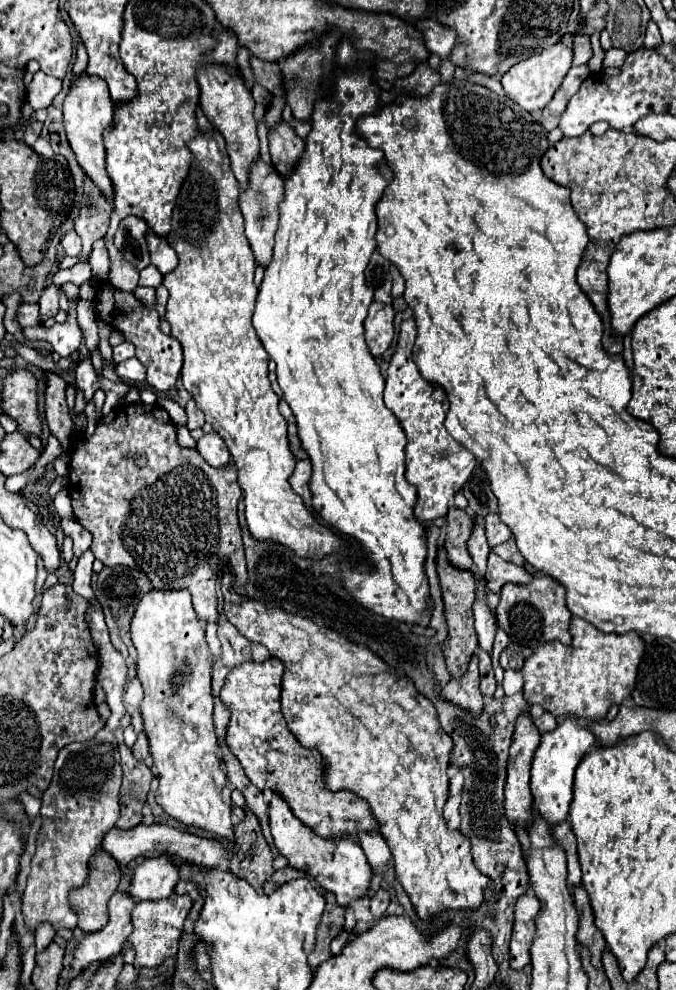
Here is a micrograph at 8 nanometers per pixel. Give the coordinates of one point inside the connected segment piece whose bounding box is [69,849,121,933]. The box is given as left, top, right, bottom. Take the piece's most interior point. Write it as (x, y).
(89, 902)

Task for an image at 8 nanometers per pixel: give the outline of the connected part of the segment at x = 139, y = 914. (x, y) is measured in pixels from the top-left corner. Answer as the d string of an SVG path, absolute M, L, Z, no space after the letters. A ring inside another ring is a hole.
M173 893L167 899L159 899L159 901L137 901L135 909L133 909L133 933L129 937L133 949L137 951L135 955L135 967L159 967L167 957L177 955L177 945L179 945L179 937L183 933L183 923L187 919L191 911L191 897L189 895L177 895Z

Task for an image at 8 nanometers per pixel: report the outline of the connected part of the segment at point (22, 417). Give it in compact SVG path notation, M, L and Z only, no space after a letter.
M13 369L3 383L3 411L19 423L23 435L41 435L37 413L37 379L27 369Z

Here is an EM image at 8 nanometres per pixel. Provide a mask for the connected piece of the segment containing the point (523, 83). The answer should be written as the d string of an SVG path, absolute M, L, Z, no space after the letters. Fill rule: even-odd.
M555 43L547 49L543 49L541 53L535 53L533 57L517 63L511 71L507 71L501 79L501 85L505 89L505 93L523 109L527 109L529 113L533 111L541 111L555 95L555 91L559 89L563 77L567 75L567 71L573 65L573 49L563 45L563 43Z

